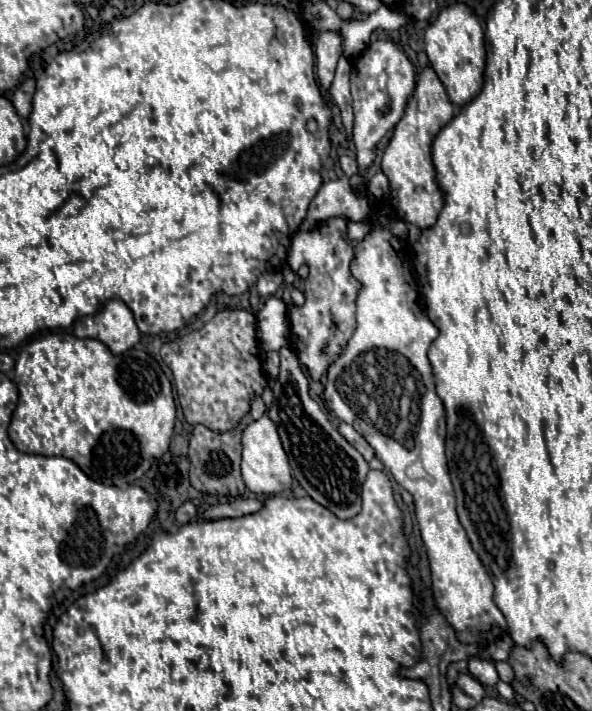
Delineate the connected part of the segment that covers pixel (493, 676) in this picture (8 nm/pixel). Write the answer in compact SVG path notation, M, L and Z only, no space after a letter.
M470 657L468 671L482 683L482 685L496 685L498 683L498 673L496 667L488 661L480 661L476 657Z

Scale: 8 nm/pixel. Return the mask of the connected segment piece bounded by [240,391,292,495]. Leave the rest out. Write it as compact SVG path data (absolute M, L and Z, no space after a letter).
M266 391L264 401L266 401L266 413L260 419L252 421L242 433L242 465L240 467L242 467L242 479L244 479L246 487L252 493L256 493L256 495L274 495L274 493L280 493L280 491L284 491L292 485L292 475L290 475L288 457L282 449L276 425L268 417L270 401L272 401L270 391Z

